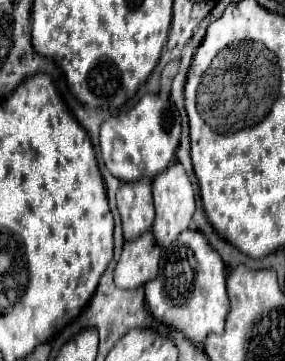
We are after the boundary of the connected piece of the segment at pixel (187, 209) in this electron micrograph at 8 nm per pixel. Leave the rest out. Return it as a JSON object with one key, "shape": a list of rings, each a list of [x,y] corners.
{"shape":[[[174,161],[166,171],[158,173],[152,179],[152,193],[154,193],[154,207],[156,207],[156,219],[154,219],[154,225],[152,225],[152,233],[158,241],[158,245],[166,247],[184,229],[188,229],[192,213],[194,213],[194,191],[192,191],[188,175],[184,173],[184,167],[178,161]]]}

